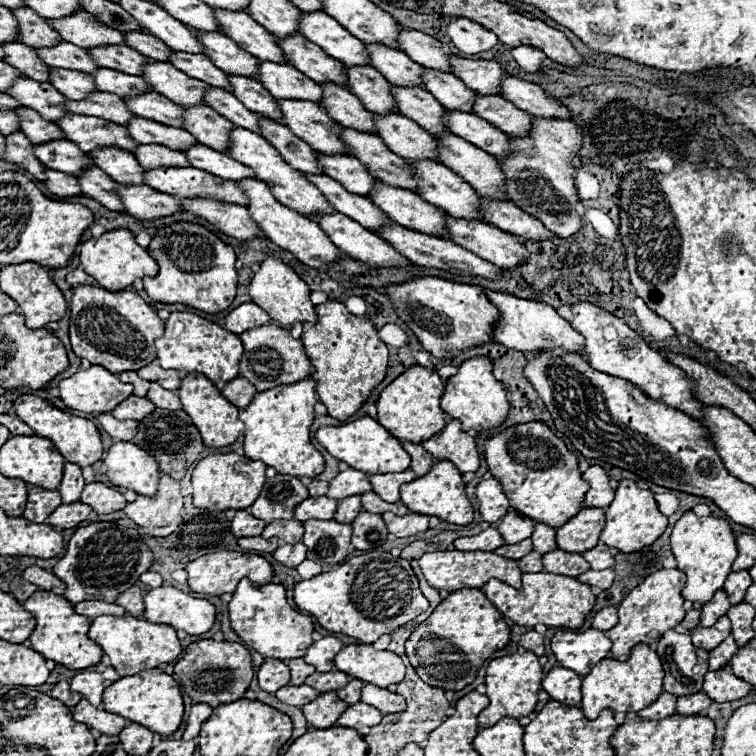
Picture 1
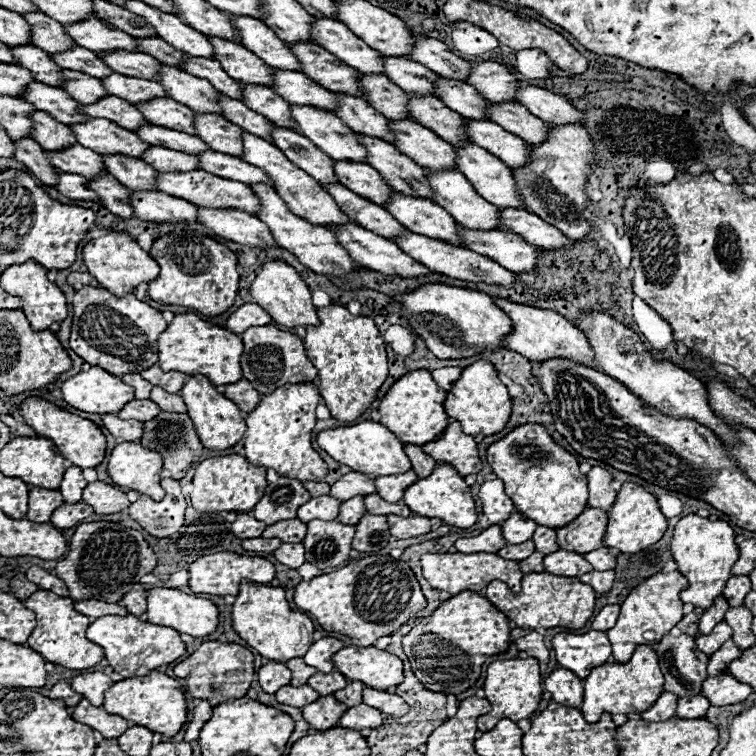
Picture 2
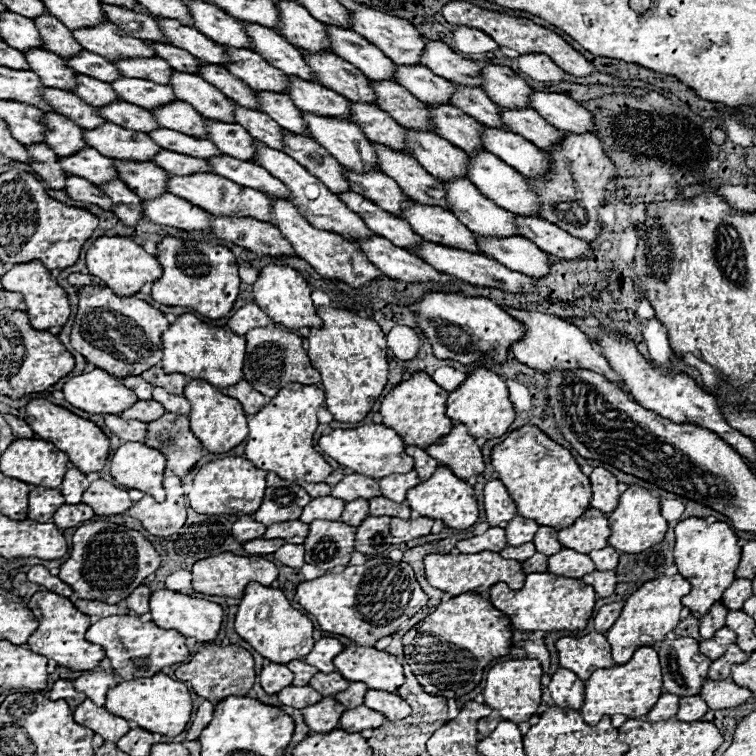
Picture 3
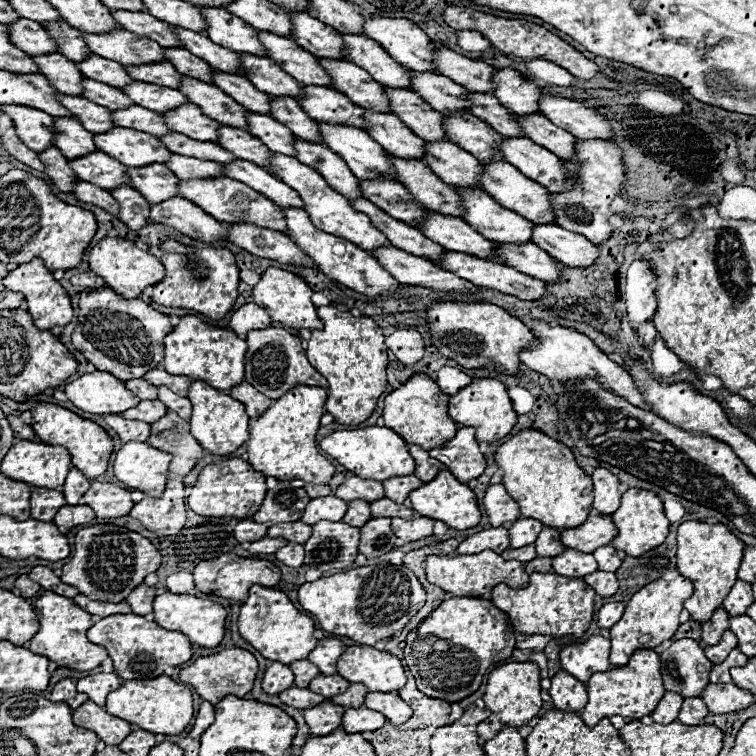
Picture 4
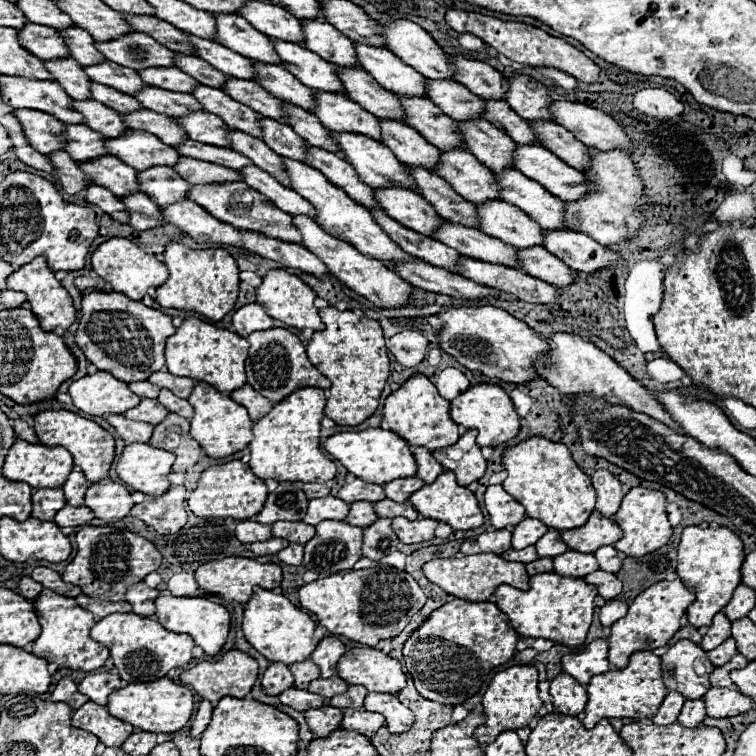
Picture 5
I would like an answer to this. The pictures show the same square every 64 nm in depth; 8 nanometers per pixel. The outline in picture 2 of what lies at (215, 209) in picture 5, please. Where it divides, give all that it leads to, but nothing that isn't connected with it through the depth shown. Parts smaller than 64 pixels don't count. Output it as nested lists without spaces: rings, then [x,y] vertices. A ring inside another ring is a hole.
[[[190,170],[190,172],[160,172],[158,176],[158,190],[184,198],[196,206],[204,208],[224,208],[224,210],[242,210],[248,214],[258,214],[260,212],[260,200],[254,196],[252,188],[246,184],[234,184],[234,180],[222,180],[220,176],[214,176],[210,172],[202,170]],[[202,174],[202,176],[200,176]],[[208,174],[208,176],[206,176]]]

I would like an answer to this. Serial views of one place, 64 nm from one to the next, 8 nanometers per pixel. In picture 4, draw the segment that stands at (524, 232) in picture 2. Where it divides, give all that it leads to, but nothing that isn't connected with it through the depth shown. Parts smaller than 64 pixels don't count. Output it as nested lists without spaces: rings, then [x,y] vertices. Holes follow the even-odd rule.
[[[536,224],[532,242],[570,268],[588,268],[588,264],[594,264],[600,258],[598,246],[586,240],[586,236],[564,230],[556,224]]]

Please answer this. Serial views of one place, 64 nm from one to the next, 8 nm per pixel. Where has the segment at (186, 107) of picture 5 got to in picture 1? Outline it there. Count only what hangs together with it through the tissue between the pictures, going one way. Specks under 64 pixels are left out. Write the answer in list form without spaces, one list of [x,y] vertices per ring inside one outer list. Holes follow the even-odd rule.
[[[100,68],[94,74],[94,82],[102,92],[112,92],[118,96],[138,96],[142,92],[152,92],[150,84],[144,84],[140,76],[130,76],[110,68]]]

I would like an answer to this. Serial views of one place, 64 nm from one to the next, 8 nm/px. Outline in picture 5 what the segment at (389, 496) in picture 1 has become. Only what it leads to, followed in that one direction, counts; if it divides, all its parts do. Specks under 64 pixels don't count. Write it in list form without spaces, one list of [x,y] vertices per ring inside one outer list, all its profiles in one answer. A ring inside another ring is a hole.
[[[412,476],[412,478],[400,478],[400,480],[392,480],[384,486],[386,490],[386,498],[394,500],[394,502],[406,502],[416,490],[420,490],[426,482]]]

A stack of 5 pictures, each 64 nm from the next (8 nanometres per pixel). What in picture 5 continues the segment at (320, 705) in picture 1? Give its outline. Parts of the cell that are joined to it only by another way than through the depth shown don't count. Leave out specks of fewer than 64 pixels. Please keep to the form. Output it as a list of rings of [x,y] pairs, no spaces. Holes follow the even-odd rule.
[[[332,706],[316,708],[316,710],[304,712],[304,714],[306,714],[306,722],[316,738],[326,738],[330,732],[338,730],[342,716],[344,716],[342,708],[332,708]]]

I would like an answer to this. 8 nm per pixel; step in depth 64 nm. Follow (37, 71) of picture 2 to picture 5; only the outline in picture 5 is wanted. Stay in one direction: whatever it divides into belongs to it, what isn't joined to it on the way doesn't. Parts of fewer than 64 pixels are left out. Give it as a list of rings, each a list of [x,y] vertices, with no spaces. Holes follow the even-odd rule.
[[[66,58],[66,60],[52,60],[44,62],[50,74],[54,74],[56,82],[72,96],[74,100],[90,100],[90,84],[92,80],[86,76],[84,66],[80,66],[76,60]]]

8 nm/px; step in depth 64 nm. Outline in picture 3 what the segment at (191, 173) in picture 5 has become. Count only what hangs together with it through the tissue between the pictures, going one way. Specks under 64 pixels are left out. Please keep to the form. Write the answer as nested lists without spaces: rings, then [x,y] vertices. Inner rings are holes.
[[[162,150],[152,162],[156,162],[166,172],[178,174],[178,176],[186,176],[190,172],[212,172],[208,160],[192,158],[192,156],[186,156],[186,154],[172,152],[172,150]]]

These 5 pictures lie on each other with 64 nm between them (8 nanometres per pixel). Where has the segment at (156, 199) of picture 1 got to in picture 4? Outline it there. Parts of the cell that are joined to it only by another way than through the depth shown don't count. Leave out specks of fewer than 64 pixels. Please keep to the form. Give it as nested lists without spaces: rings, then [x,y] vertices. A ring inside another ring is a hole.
[[[170,198],[166,202],[154,204],[150,212],[152,222],[168,224],[182,234],[200,242],[220,242],[228,240],[228,226],[214,220],[200,206],[186,198]]]

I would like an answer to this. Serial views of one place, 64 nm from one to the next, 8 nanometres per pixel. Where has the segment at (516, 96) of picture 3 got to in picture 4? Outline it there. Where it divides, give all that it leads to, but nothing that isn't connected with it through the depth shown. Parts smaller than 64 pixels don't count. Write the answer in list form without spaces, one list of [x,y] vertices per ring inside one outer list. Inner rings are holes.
[[[502,68],[494,72],[494,82],[494,96],[514,114],[526,116],[540,112],[538,100],[542,98],[542,88],[532,78],[526,78],[512,68]]]

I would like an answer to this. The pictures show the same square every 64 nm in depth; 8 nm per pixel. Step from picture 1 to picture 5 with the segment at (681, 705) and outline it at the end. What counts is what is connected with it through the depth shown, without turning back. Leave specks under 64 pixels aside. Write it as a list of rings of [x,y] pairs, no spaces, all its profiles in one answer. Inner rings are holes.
[[[686,700],[684,708],[678,716],[678,724],[686,726],[686,728],[698,728],[704,718],[706,718],[704,702],[702,700]]]

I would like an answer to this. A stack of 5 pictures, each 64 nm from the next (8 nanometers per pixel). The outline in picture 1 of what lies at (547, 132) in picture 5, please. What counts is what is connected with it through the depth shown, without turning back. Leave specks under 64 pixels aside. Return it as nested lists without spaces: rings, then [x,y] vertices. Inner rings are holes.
[[[480,96],[474,102],[474,114],[490,120],[494,126],[504,130],[510,136],[526,136],[526,128],[530,128],[530,120],[534,120],[528,112],[520,110],[512,102],[502,96]]]

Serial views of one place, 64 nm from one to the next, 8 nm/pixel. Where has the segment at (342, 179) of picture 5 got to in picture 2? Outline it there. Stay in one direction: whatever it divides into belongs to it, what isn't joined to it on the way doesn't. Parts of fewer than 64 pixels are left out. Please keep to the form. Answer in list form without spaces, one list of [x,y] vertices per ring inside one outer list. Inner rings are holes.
[[[278,128],[272,130],[274,144],[302,170],[306,170],[312,178],[316,178],[322,184],[338,184],[338,176],[334,172],[334,160],[326,156],[322,150],[316,148],[312,140],[306,140],[306,136]]]

